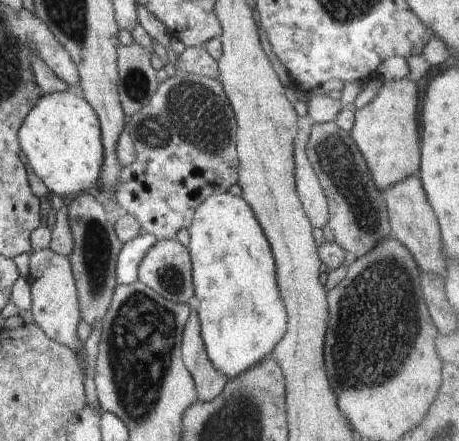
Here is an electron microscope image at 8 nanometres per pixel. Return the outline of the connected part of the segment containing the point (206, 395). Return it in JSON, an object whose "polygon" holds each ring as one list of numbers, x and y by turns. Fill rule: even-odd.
{"polygon":[[194,302,190,307,190,316,185,324,180,345,181,355,185,367,193,377,197,401,212,402,222,394,228,378,218,372,210,362,200,334,200,320]]}

